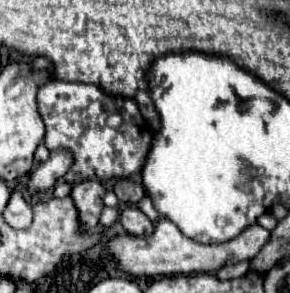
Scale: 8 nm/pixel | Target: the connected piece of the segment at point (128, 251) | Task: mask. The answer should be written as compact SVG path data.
M160 218L154 232L146 238L138 236L116 236L108 242L108 254L116 258L120 270L134 276L176 276L176 274L216 274L226 264L236 264L242 260L252 260L262 246L270 240L270 230L262 226L246 228L238 238L222 244L222 246L202 246L190 238L186 238L178 226Z

